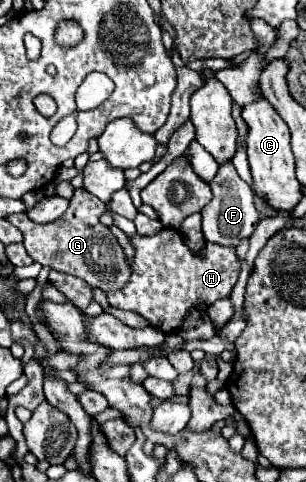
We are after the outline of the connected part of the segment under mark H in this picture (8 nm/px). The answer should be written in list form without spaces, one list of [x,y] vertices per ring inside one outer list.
[[[166,227],[152,237],[136,233],[128,237],[128,241],[134,247],[134,257],[126,259],[132,275],[122,289],[106,291],[104,295],[112,307],[134,311],[164,333],[180,331],[184,319],[190,317],[194,309],[226,299],[238,281],[240,259],[234,247],[206,243],[202,253],[192,253],[180,231]]]

